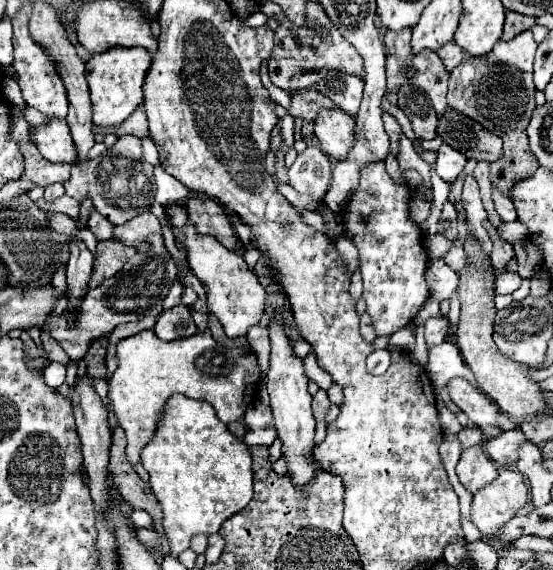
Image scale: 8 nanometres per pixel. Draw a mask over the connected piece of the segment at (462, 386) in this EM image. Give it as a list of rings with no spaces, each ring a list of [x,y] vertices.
[[[453,379],[449,383],[449,395],[453,403],[469,417],[469,421],[483,431],[485,441],[495,439],[497,435],[503,433],[503,429],[497,425],[497,415],[499,407],[477,387],[473,387],[467,379]]]

